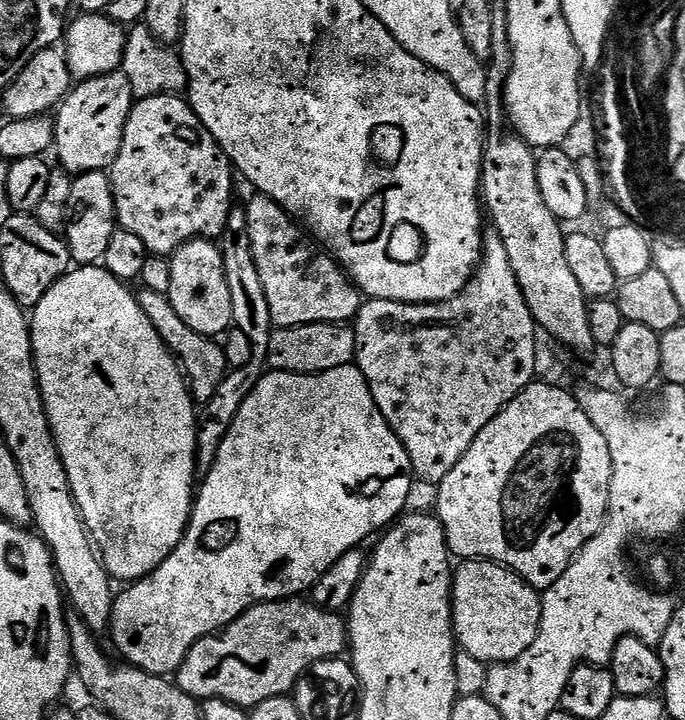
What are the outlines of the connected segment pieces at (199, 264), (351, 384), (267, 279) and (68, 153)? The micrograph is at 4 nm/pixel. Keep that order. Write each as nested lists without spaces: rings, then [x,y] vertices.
[[[208,238],[187,240],[170,257],[170,290],[168,301],[178,310],[178,318],[198,330],[198,334],[220,338],[233,327],[230,310],[230,286],[226,282],[226,266],[222,262],[219,243]]]
[[[355,363],[311,374],[265,371],[242,402],[241,409],[233,418],[233,424],[222,438],[212,468],[203,473],[202,483],[194,496],[192,517],[188,519],[188,529],[184,531],[182,542],[178,542],[170,558],[166,558],[162,566],[158,566],[150,575],[129,583],[125,587],[128,589],[113,599],[110,637],[112,636],[117,650],[128,659],[125,661],[131,667],[140,668],[155,676],[171,677],[180,671],[186,654],[190,654],[199,640],[224,631],[227,624],[234,623],[247,608],[253,608],[255,604],[266,604],[270,600],[291,600],[311,590],[318,578],[322,578],[322,574],[326,574],[326,570],[330,570],[330,566],[334,566],[334,562],[342,558],[342,554],[346,554],[351,548],[361,547],[367,536],[375,537],[381,530],[387,529],[409,507],[408,495],[412,492],[412,484],[414,485],[414,477],[410,454],[406,454],[402,442],[394,434],[386,418],[382,418],[382,410],[378,410],[374,394],[370,394],[370,386]]]
[[[253,195],[253,200],[246,204],[248,213],[248,225],[250,226],[250,242],[254,246],[254,262],[258,266],[258,278],[262,278],[262,290],[266,290],[266,303],[270,305],[270,318],[276,328],[297,328],[307,324],[343,324],[355,321],[360,312],[362,293],[350,279],[347,272],[339,263],[311,235],[306,234],[305,229],[293,217],[289,216],[280,205],[275,204],[268,196]]]
[[[123,71],[107,72],[104,76],[93,76],[90,80],[77,83],[64,97],[54,116],[54,153],[60,159],[57,160],[59,167],[69,174],[111,169],[122,146],[122,134],[133,103],[130,82],[126,82]]]

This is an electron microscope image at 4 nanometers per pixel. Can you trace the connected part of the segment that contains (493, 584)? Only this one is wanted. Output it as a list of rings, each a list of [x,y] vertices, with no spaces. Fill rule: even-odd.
[[[466,560],[455,569],[452,577],[452,631],[457,645],[468,656],[481,660],[484,666],[504,664],[530,650],[530,642],[540,629],[540,605],[542,596],[530,587],[517,573],[492,560]]]

